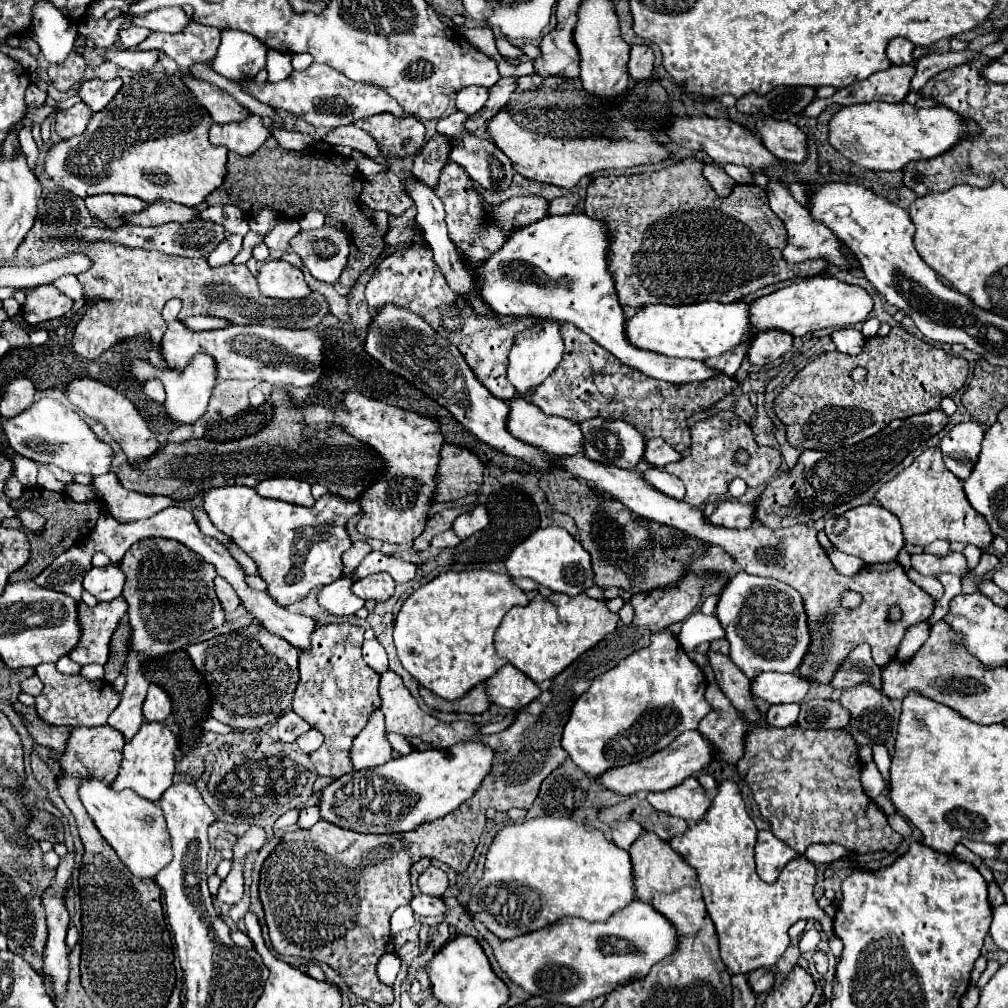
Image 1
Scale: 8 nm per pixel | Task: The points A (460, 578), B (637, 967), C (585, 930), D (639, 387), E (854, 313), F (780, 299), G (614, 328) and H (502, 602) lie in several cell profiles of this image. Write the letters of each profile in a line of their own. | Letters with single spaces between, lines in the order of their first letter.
A H
B C
D
E F
G

